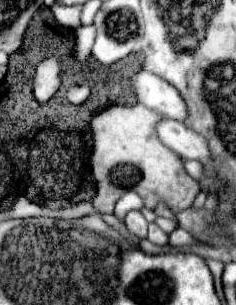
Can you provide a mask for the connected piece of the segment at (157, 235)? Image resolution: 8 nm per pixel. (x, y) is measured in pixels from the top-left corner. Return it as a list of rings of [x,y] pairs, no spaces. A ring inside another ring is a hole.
[[[150,223],[150,227],[148,227],[148,241],[152,241],[154,245],[166,245],[168,243],[168,235],[162,229],[158,229],[154,223]]]

